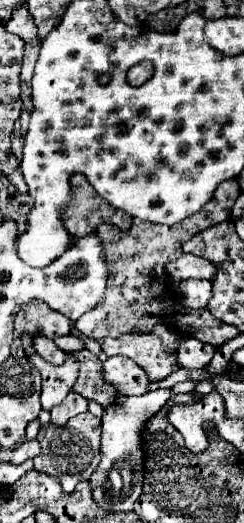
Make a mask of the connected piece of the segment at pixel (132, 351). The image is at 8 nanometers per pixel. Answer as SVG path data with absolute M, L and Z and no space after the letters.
M124 334L118 338L104 338L100 340L100 346L106 356L122 354L132 358L146 370L150 382L160 382L180 368L176 358L164 352L156 334Z

